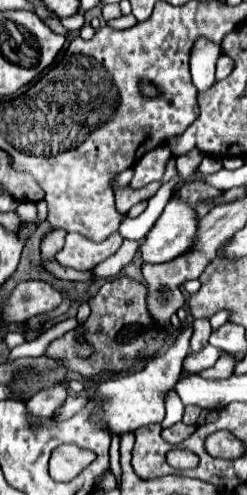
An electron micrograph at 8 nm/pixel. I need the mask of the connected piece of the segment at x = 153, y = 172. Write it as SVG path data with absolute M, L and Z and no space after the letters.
M167 145L157 147L155 151L149 151L147 155L143 155L143 159L139 159L139 163L135 165L131 187L143 187L151 181L159 181L163 177L163 169L169 159L171 159L171 151Z

